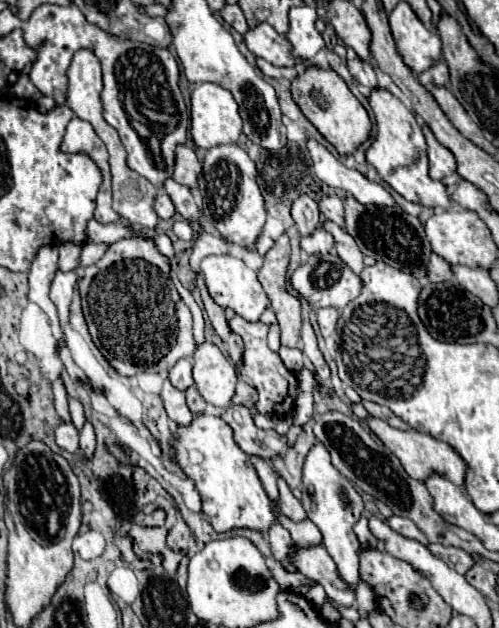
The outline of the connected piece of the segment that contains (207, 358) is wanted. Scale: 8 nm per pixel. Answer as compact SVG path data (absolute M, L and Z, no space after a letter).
M213 342L197 344L193 356L193 380L199 394L217 408L227 408L235 394L235 366Z

